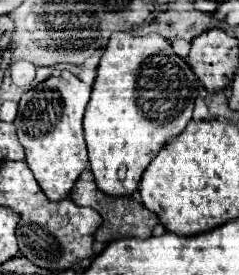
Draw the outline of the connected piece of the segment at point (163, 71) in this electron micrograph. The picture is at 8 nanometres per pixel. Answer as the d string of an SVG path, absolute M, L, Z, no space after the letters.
M119 31L113 33L107 49L103 51L103 57L97 67L97 79L93 83L91 101L85 111L83 129L85 129L85 141L89 149L89 163L91 171L95 175L95 183L99 189L103 189L107 195L131 195L147 165L155 159L155 155L161 151L161 147L171 141L175 135L179 135L185 125L191 121L193 103L197 99L197 87L199 81L187 61L173 53L173 47L169 39L149 33L143 37Z

